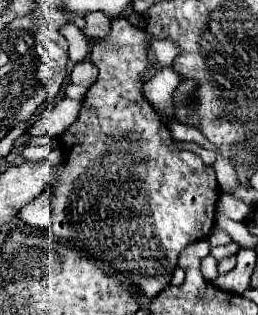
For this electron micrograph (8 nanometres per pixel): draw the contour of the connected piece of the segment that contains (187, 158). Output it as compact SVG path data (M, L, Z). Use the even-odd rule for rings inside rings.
M119 17L113 19L111 21L111 33L107 37L101 37L101 39L97 39L93 43L91 53L89 53L89 61L99 69L99 77L89 87L89 91L87 91L87 95L83 99L83 109L81 109L79 119L59 139L61 141L61 147L63 147L63 153L65 153L65 161L67 161L67 167L65 167L65 171L61 175L61 181L55 183L53 187L47 187L39 197L35 197L29 205L25 205L19 211L19 219L23 223L27 223L29 227L49 229L57 239L61 239L63 243L69 243L81 257L87 257L87 259L95 261L97 265L101 263L101 267L105 269L105 273L111 273L111 275L119 277L123 283L127 283L131 289L135 289L141 299L153 299L165 287L169 287L169 283L173 279L173 271L177 267L179 253L187 245L191 245L195 241L201 241L201 239L207 239L213 233L213 225L215 225L215 205L219 201L219 191L217 191L219 185L217 185L213 167L205 167L203 161L195 153L191 153L191 151L179 151L177 147L171 145L173 139L171 139L165 123L161 121L161 117L157 115L157 111L149 105L149 101L141 93L141 87L143 87L141 73L149 67L149 61L147 61L147 35L145 35L145 31L141 27L131 25L127 19L119 19Z

